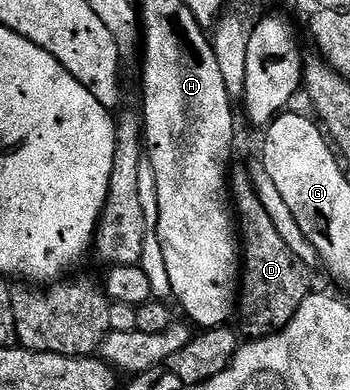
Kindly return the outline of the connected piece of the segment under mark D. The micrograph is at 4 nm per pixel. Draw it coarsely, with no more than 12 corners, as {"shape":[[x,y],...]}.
{"shape":[[248,168],[231,173],[243,268],[240,332],[278,333],[310,266],[267,216]]}

